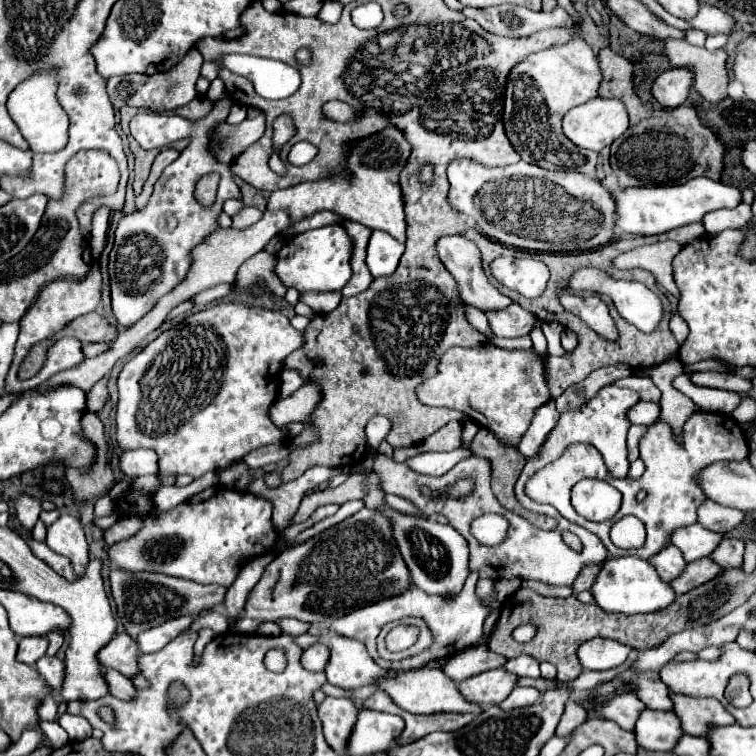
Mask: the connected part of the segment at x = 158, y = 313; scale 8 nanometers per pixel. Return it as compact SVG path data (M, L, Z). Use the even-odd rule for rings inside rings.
M389 125L389 127L385 127L385 131L377 131L369 137L349 143L349 149L345 153L345 159L349 159L349 173L337 173L337 175L323 177L319 181L305 181L305 183L299 183L299 185L293 185L287 189L273 191L267 201L265 213L254 207L243 206L232 218L232 227L215 229L213 235L207 235L207 239L203 239L203 243L191 251L191 267L189 267L187 277L171 293L163 295L157 301L157 305L143 319L139 319L133 327L121 331L117 335L113 347L107 353L93 357L93 359L85 359L75 369L67 369L67 371L53 375L41 387L67 383L67 385L75 385L83 391L89 391L97 381L101 381L111 371L111 367L117 363L117 359L123 359L133 349L137 349L139 343L165 321L167 313L175 305L179 305L187 299L193 299L193 305L197 307L197 305L207 305L207 303L221 301L223 297L227 297L231 293L231 285L219 285L219 283L233 283L237 269L241 267L243 261L247 261L255 253L263 251L265 245L273 237L277 237L283 229L287 229L289 225L293 225L295 221L299 221L305 215L311 215L311 213L317 213L323 209L343 215L345 219L349 219L343 223L345 223L345 229L351 231L351 239L357 249L367 249L367 239L371 237L371 229L387 231L399 243L405 243L406 223L401 187L399 187L399 171L407 163L409 151L411 151L411 145L405 141L403 133L397 127ZM203 289L207 289L207 291L203 291ZM191 295L195 295L195 297L191 297Z

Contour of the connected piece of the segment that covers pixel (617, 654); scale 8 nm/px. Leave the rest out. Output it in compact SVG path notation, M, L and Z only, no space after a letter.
M595 637L591 641L585 641L577 649L577 657L581 661L581 667L591 669L591 671L605 671L605 669L619 667L629 657L629 653L631 653L631 647L627 647L619 641L603 639L603 637Z

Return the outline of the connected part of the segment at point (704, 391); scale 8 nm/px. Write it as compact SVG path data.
M677 375L673 379L673 387L687 395L699 409L703 411L717 411L731 415L731 411L739 405L741 397L739 393L723 391L723 389L709 389L709 387L697 387L689 381L687 375Z

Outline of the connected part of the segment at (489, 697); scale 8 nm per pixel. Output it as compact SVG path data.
M493 669L487 673L479 673L475 677L469 677L461 681L457 687L459 687L459 693L471 703L497 705L509 697L509 693L515 689L515 681L517 677L507 673L505 669Z

